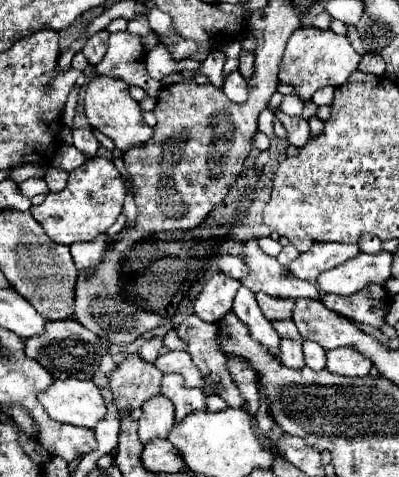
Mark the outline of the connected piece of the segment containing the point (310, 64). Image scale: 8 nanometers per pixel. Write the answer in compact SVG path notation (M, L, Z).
M299 28L291 40L287 42L279 80L285 84L291 84L299 90L301 98L311 98L315 90L323 86L341 86L349 76L357 70L361 56L355 52L347 36L339 36L331 30L319 30L319 28Z

